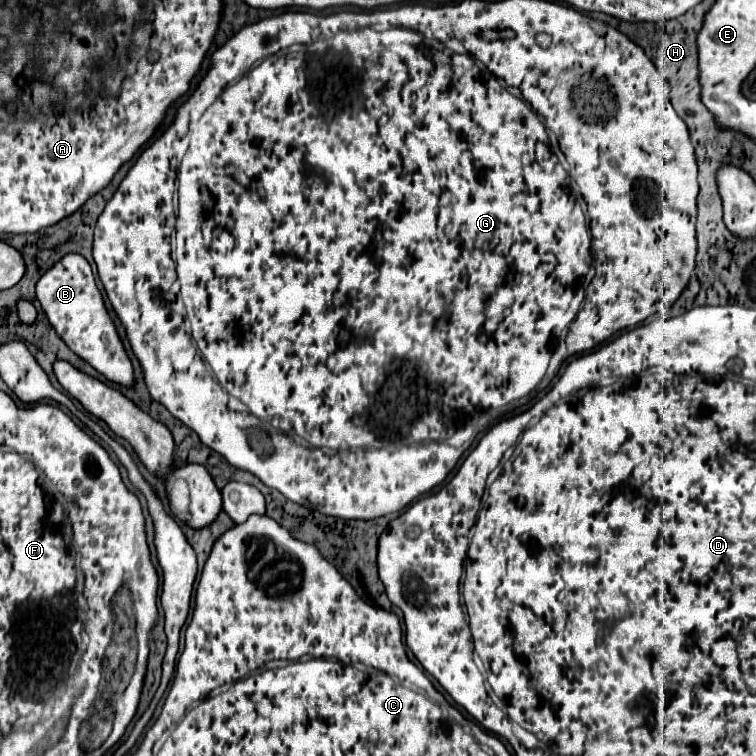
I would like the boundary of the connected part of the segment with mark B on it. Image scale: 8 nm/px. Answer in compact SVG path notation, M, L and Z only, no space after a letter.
M66 255L36 285L36 297L62 341L86 363L90 363L108 381L122 387L134 387L134 367L118 337L116 325L104 307L100 289L96 287L90 263L82 255Z

